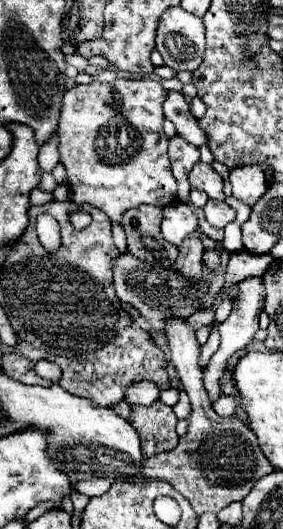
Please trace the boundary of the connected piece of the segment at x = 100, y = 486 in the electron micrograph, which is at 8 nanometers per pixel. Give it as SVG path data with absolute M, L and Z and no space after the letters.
M91 476L88 479L77 482L75 488L79 493L87 495L89 498L103 495L111 484L115 481L110 478L99 478L98 476Z

